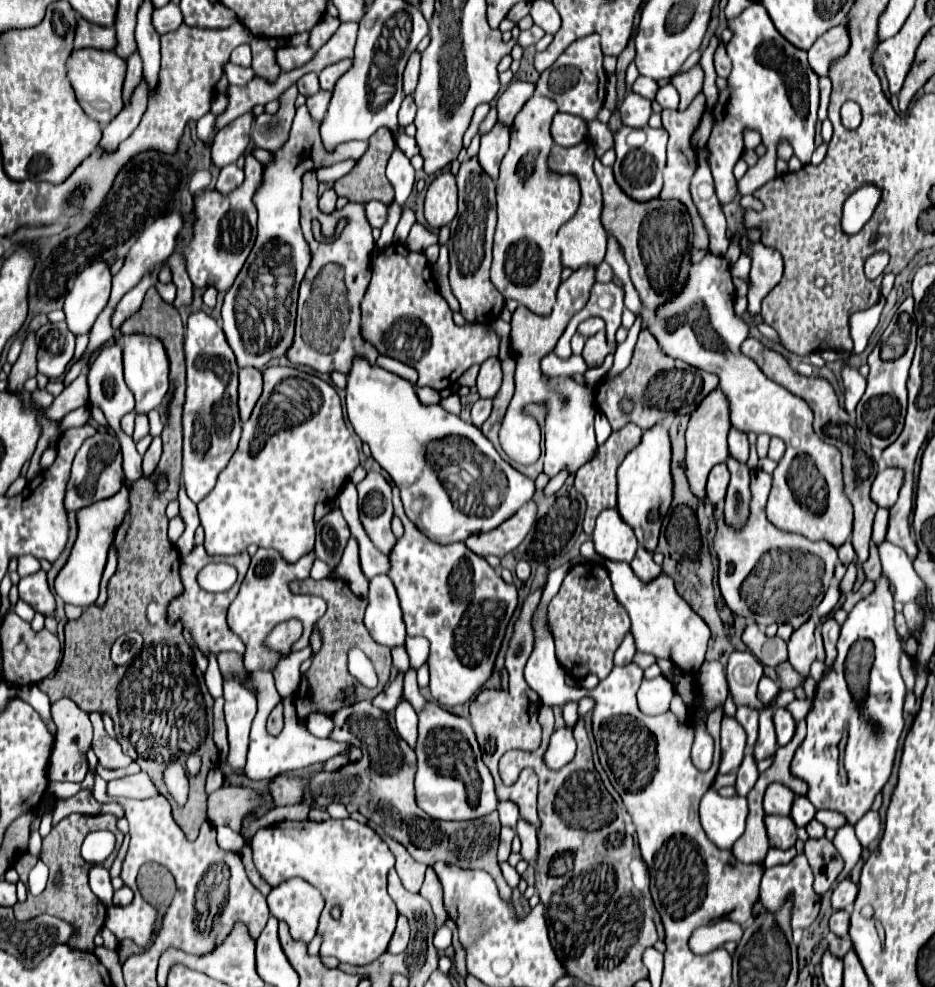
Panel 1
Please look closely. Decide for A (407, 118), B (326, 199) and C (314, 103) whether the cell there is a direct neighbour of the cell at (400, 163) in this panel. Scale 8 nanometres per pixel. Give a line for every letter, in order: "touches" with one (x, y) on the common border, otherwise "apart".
A: apart
B: apart
C: apart

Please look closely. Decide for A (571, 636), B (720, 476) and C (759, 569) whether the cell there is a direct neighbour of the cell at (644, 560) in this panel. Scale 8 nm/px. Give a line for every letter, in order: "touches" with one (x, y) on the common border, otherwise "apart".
A: apart
B: apart
C: apart

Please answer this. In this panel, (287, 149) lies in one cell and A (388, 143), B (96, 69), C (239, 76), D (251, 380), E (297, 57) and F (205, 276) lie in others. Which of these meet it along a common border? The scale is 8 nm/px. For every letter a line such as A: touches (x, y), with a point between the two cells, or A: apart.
A: touches (365, 151)
B: apart
C: apart
D: touches (251, 367)
E: apart
F: touches (255, 189)

